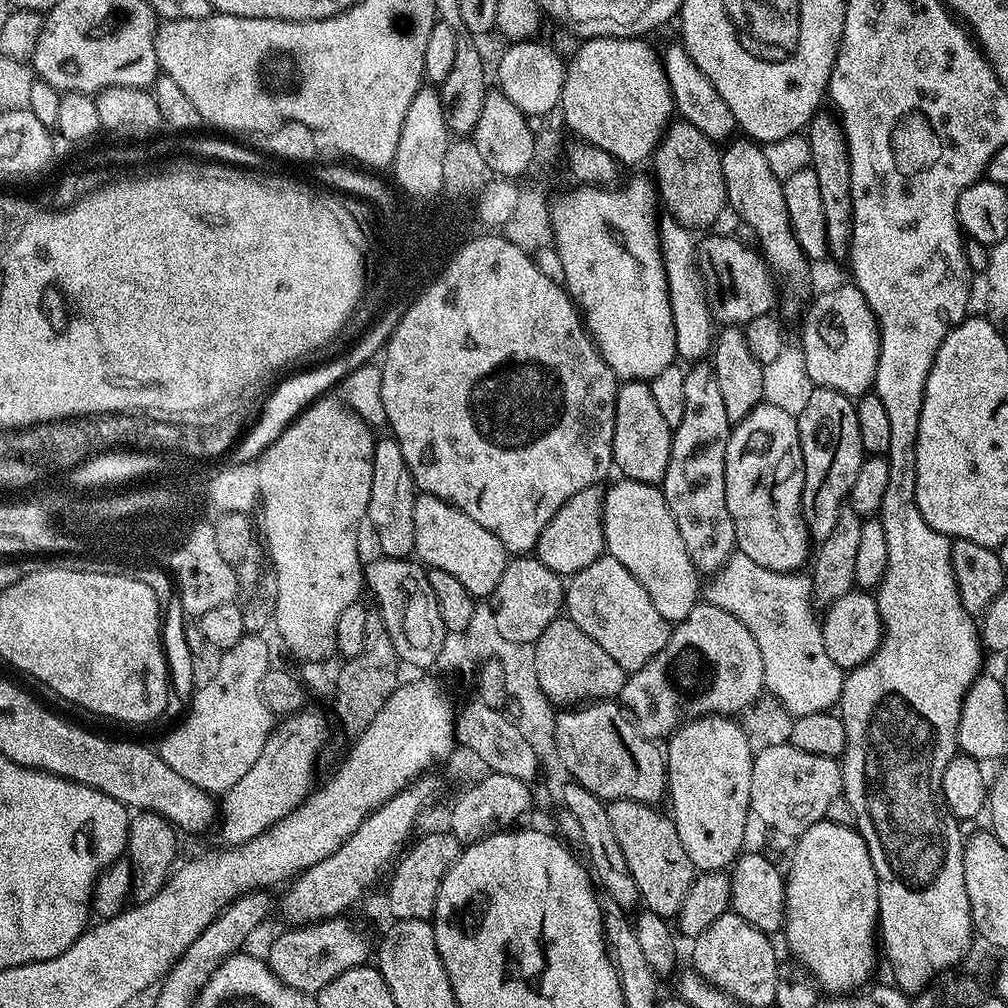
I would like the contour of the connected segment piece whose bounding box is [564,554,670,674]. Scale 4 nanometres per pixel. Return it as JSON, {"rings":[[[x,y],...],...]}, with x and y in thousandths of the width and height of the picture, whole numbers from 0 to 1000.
{"rings":[[[602,550],[565,572],[560,584],[560,603],[563,614],[569,616],[573,625],[585,629],[585,633],[589,633],[589,637],[593,637],[593,641],[597,641],[597,645],[623,669],[641,661],[663,636],[665,616],[653,609],[637,577],[633,577],[613,554]]]}

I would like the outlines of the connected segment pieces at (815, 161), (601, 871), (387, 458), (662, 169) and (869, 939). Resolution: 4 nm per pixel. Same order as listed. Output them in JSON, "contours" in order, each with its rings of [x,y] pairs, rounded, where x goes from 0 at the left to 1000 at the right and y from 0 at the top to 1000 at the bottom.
{"contours":[[[[811,110],[800,128],[806,154],[804,165],[808,173],[812,173],[812,189],[815,196],[815,212],[819,216],[819,240],[822,255],[826,259],[829,257],[837,260],[841,257],[845,243],[845,209],[847,208],[847,200],[843,192],[841,145],[837,141],[834,124],[827,118],[826,112],[817,110]]],[[[570,776],[561,777],[555,786],[556,794],[560,797],[559,805],[569,808],[569,812],[573,812],[573,816],[575,816],[577,822],[575,837],[580,847],[583,848],[581,857],[590,876],[597,882],[598,888],[613,895],[613,899],[621,903],[630,902],[635,897],[633,875],[629,875],[629,867],[625,867],[625,859],[621,856],[621,850],[617,848],[617,839],[613,839],[613,831],[609,831],[609,819],[605,819],[603,798],[594,794],[589,788],[585,788],[581,780]]],[[[379,432],[371,442],[369,477],[367,478],[367,498],[365,499],[364,519],[369,519],[373,531],[376,551],[386,556],[403,556],[412,549],[411,542],[411,498],[415,491],[413,479],[409,477],[407,462],[399,450],[399,442],[392,433]]],[[[671,117],[659,128],[659,136],[645,156],[645,164],[651,170],[649,186],[658,209],[678,226],[702,226],[720,210],[722,193],[714,153],[708,140],[700,137],[692,125],[685,125],[685,121]]],[[[813,813],[789,830],[786,854],[780,861],[778,876],[778,919],[776,930],[786,943],[785,951],[793,956],[811,977],[821,986],[850,983],[866,971],[871,948],[871,871],[863,855],[863,843],[848,820]]]]}

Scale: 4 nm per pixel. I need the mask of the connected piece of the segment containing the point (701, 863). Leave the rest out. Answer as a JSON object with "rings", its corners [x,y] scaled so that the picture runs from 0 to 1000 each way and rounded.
{"rings":[[[707,708],[691,710],[675,719],[667,727],[661,741],[661,765],[663,768],[662,793],[667,793],[665,809],[673,823],[677,843],[685,851],[691,866],[718,865],[725,862],[734,848],[738,837],[738,820],[744,814],[744,768],[746,767],[747,744],[741,738],[741,728],[737,717],[726,710]]]}

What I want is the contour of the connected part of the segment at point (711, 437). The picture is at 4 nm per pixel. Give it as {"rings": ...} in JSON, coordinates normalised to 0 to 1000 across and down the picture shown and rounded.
{"rings":[[[690,359],[681,368],[681,408],[677,410],[677,419],[667,430],[665,458],[657,477],[657,487],[669,518],[673,518],[673,530],[681,538],[681,550],[688,558],[690,566],[695,569],[709,569],[717,560],[722,559],[726,549],[731,547],[728,518],[724,506],[720,506],[720,442],[722,432],[726,430],[727,418],[720,411],[720,399],[716,399],[716,390],[712,387],[712,375],[705,360]]]}

